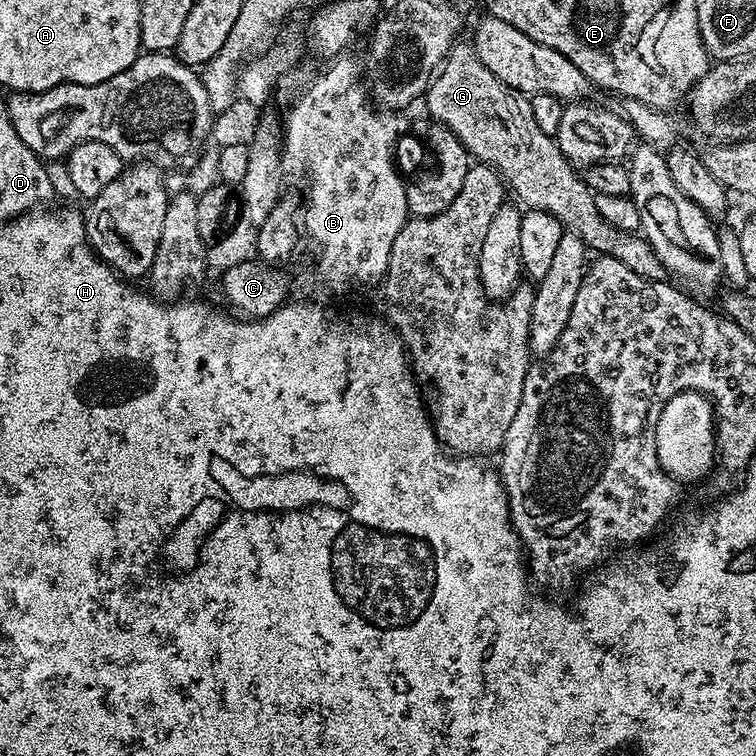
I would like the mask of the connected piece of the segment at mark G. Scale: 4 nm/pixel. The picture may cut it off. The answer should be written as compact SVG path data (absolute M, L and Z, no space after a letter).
M457 42L453 44L451 50L448 51L448 56L433 75L431 84L428 85L427 100L428 112L433 116L431 119L435 123L447 126L460 139L462 146L466 146L469 157L496 169L500 174L500 179L510 189L511 195L513 192L521 200L519 203L525 209L549 212L559 224L564 225L567 231L583 238L585 245L591 251L593 248L593 253L607 254L618 258L618 262L622 262L622 266L630 266L630 270L634 270L634 274L647 280L665 279L664 264L643 235L617 232L613 224L607 224L596 205L597 193L589 188L583 175L569 164L562 154L562 150L556 145L555 139L542 134L538 122L534 122L531 99L517 88L506 86L506 82L494 78L494 74L490 74L490 70L486 70L486 66L482 66L476 49L472 47L471 43Z

